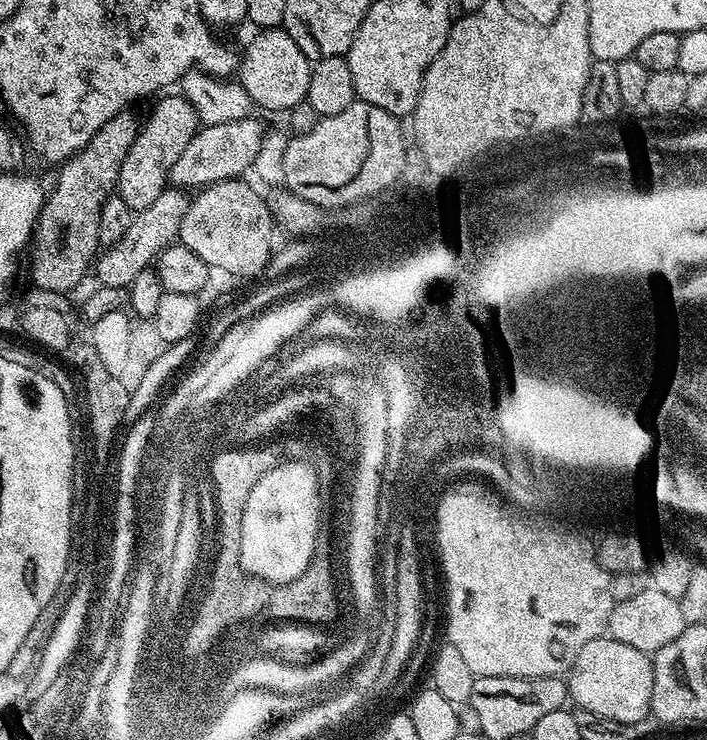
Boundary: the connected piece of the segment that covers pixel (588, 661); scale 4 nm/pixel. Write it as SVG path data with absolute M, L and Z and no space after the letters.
M602 635L594 642L586 642L586 646L582 646L582 650L578 650L578 658L571 666L567 673L566 679L568 681L568 694L571 703L576 708L585 708L594 714L602 714L602 718L614 718L614 722L626 722L627 724L640 724L643 721L643 716L646 717L652 710L652 691L654 690L654 670L652 669L652 657L649 653L642 650L634 650L634 646L626 646L626 642L620 642L609 638L607 635Z

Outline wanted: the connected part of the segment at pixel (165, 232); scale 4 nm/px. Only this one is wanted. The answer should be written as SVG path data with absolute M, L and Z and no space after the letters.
M168 186L162 194L158 194L158 198L154 198L154 202L150 202L150 206L135 213L122 238L99 253L94 264L94 276L96 272L99 283L106 288L127 289L134 282L134 277L149 268L162 249L179 237L180 219L182 214L186 214L189 199L187 191Z

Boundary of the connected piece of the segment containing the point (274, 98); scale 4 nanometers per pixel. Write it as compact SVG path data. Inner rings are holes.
M283 27L265 28L255 34L257 36L245 46L244 52L242 48L238 69L238 83L244 87L246 94L250 94L252 103L257 109L269 108L272 112L287 113L289 108L307 101L312 64L308 56L302 54L302 50L298 50L298 42L294 42L294 38L290 38L290 34L285 32Z

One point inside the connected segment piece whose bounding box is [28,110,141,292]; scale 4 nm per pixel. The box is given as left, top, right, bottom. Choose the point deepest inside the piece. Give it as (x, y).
(66, 237)

